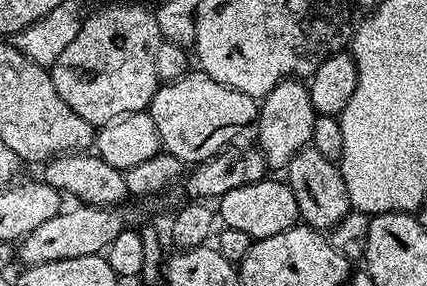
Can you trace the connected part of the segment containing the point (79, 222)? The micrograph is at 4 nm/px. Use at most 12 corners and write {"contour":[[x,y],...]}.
{"contour":[[74,206],[20,240],[23,264],[102,255],[128,223]]}

